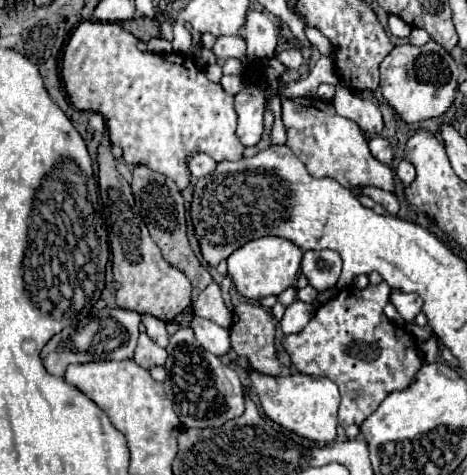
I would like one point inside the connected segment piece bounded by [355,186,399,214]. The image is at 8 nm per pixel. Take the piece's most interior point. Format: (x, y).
(387, 199)

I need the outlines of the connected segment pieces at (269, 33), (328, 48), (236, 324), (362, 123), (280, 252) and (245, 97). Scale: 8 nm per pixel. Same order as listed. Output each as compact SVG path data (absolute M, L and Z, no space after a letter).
M251 10L245 26L241 28L241 36L247 42L247 56L253 62L265 62L273 58L277 46L277 28L265 12Z
M307 28L305 30L307 32L307 38L311 40L311 44L321 52L321 54L327 54L327 56L331 56L333 58L333 46L331 46L331 42L329 42L329 38L327 36L323 36L319 30L315 30L315 28Z
M241 302L233 308L233 326L231 326L231 348L239 354L245 356L251 364L253 370L267 374L267 376L279 376L281 374L281 364L275 354L275 324L273 316L269 310L263 310L259 304L251 302Z
M343 82L337 84L333 106L335 106L337 114L341 114L341 116L345 116L345 118L349 118L353 122L357 122L359 128L367 136L381 134L381 130L383 130L383 118L381 118L381 112L377 108L377 104L373 104L367 98L357 96L357 92L353 92Z
M265 236L237 248L227 258L227 264L229 264L229 276L235 284L235 290L247 300L261 300L271 294L281 294L287 286L295 284L299 276L301 258L303 258L303 250L293 242L277 236Z
M245 86L235 94L235 112L239 116L237 136L245 146L255 146L263 134L265 94L257 86Z

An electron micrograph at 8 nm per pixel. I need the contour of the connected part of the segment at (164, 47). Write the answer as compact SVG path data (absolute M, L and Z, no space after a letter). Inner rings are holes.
M156 37L147 42L147 50L153 53L171 53L173 52L171 42L164 38Z

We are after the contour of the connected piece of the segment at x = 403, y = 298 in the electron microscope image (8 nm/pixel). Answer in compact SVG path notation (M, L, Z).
M391 288L389 300L397 308L397 312L403 316L405 322L413 322L423 306L423 300L419 294L407 294L407 292L401 292L395 288Z

